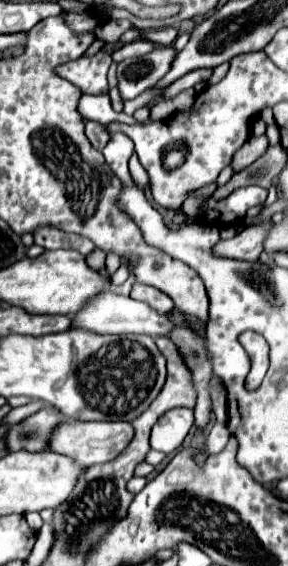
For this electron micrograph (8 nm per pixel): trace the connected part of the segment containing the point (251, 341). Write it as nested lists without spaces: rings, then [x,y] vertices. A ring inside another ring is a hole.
[[[245,331],[241,333],[241,345],[247,351],[257,351],[257,367],[259,367],[259,381],[263,381],[265,373],[267,373],[267,353],[269,347],[265,343],[265,339],[253,331]]]

